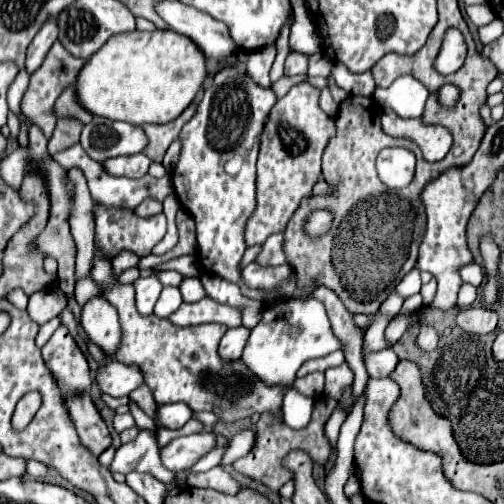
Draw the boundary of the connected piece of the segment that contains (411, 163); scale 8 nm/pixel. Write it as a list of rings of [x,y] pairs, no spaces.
[[[384,148],[378,154],[376,170],[388,188],[404,188],[412,182],[416,170],[416,156],[408,148]]]

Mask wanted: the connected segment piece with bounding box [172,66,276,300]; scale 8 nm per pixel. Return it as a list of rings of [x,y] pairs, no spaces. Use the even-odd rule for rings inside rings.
[[[244,66],[220,70],[214,76],[212,86],[204,90],[196,116],[180,132],[182,156],[172,172],[174,192],[196,222],[200,264],[206,272],[238,284],[242,294],[256,300],[260,300],[260,292],[248,290],[242,284],[238,262],[246,252],[244,228],[248,216],[256,210],[256,158],[260,132],[264,130],[264,120],[268,120],[274,102],[274,92],[254,84],[246,76]],[[236,156],[240,158],[240,170],[230,174],[226,172],[226,164]]]

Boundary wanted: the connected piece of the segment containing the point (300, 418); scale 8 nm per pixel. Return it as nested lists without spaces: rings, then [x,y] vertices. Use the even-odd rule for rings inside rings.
[[[288,390],[284,396],[284,418],[290,428],[300,430],[312,416],[312,398],[298,394],[296,390]]]

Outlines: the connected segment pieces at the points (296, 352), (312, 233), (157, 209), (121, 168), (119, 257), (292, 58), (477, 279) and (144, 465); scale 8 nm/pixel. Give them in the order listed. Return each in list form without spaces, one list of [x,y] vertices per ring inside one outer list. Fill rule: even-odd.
[[[282,300],[264,306],[262,320],[252,328],[246,342],[242,360],[246,366],[266,384],[292,384],[296,370],[310,358],[326,356],[334,350],[342,350],[344,344],[336,340],[326,309],[318,300]]]
[[[320,208],[308,216],[308,220],[304,222],[304,232],[310,238],[320,238],[324,236],[324,232],[328,232],[330,226],[332,226],[332,212],[328,208]]]
[[[144,200],[140,206],[134,208],[134,212],[136,214],[150,214],[150,216],[154,216],[154,214],[162,212],[162,204],[156,202],[156,200]]]
[[[132,154],[132,156],[116,156],[102,164],[104,172],[110,176],[126,176],[126,178],[142,178],[148,172],[150,158],[144,154]]]
[[[120,252],[120,254],[116,254],[116,258],[112,258],[112,266],[114,266],[116,276],[130,266],[138,266],[138,262],[140,262],[140,258],[134,252]]]
[[[290,52],[286,58],[286,66],[284,66],[284,74],[286,76],[298,76],[298,74],[306,74],[308,72],[308,60],[306,56],[302,56],[300,52]]]
[[[466,264],[466,268],[460,270],[460,276],[464,282],[472,284],[472,286],[480,286],[482,284],[482,268],[478,264]]]
[[[140,430],[136,440],[122,444],[116,450],[110,470],[122,472],[122,474],[136,470],[140,474],[156,476],[156,480],[164,484],[176,484],[180,478],[180,472],[168,472],[168,468],[162,466],[156,435],[150,430]]]

